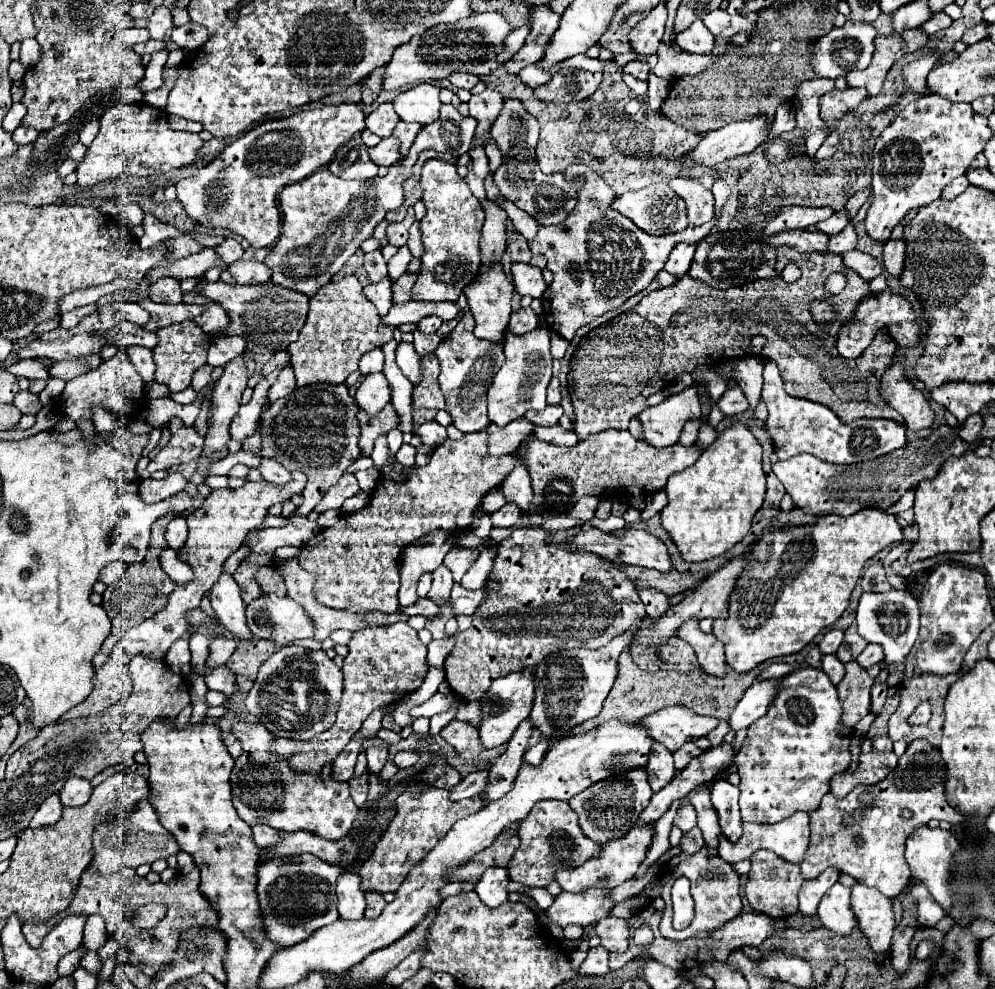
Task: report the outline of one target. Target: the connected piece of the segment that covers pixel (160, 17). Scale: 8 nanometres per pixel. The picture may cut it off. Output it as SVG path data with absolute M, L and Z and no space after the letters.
M158 6L154 10L154 14L148 18L148 32L150 32L150 38L154 40L166 40L166 32L172 28L172 14L166 6Z

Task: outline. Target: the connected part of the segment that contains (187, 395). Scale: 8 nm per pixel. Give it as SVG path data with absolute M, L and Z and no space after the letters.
M186 388L182 392L176 392L176 394L170 394L170 398L178 404L192 404L196 402L196 394L194 394L194 388Z

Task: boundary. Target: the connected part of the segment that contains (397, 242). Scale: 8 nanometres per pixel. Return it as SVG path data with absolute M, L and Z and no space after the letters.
M408 208L408 214L402 222L390 222L386 228L386 240L392 246L404 246L408 240L408 228L414 222L414 210Z

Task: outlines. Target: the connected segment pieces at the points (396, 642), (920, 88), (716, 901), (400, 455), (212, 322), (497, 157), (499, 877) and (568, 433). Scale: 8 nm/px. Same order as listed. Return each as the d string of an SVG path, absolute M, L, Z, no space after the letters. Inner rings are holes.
M396 622L390 626L366 626L352 634L348 646L348 656L344 658L344 692L338 708L336 722L330 730L314 736L312 740L292 740L274 736L270 750L280 752L288 760L288 766L294 774L312 774L318 776L326 762L334 762L336 756L350 742L354 732L362 722L376 710L390 704L402 702L410 692L418 690L426 672L426 646L416 636L406 622Z
M930 52L930 54L926 54L922 58L916 58L914 62L906 64L902 68L902 78L914 94L926 92L926 76L934 68L936 62L938 62L938 52Z
M700 848L696 854L678 854L674 856L672 860L668 860L660 872L660 878L664 880L664 888L662 888L662 898L666 902L666 916L662 918L660 922L660 932L666 934L670 940L684 940L684 938L692 938L700 932L716 932L720 930L724 924L728 924L730 920L734 920L736 916L740 916L742 912L742 896L740 896L740 876L738 872L728 864L724 862L722 858L718 856L708 856L708 848ZM680 876L686 876L690 882L692 882L692 898L696 902L696 916L692 920L692 924L684 930L674 930L672 928L672 918L670 918L670 888L674 884L676 878Z
M402 444L402 448L396 452L396 460L400 464L414 464L416 460L416 448L410 444Z
M210 302L206 312L200 316L198 324L202 326L202 330L206 334L212 334L214 338L218 338L218 336L224 336L224 330L228 328L230 320L228 320L228 316L226 316L226 312L224 312L224 308L220 304Z
M492 138L486 140L486 144L484 144L484 152L486 152L488 160L490 160L490 170L494 172L494 170L500 166L500 162L502 162L502 152L500 152L500 148L496 146L496 142L494 142Z
M494 866L494 868L486 868L486 872L482 874L480 882L476 884L476 892L480 896L480 900L490 906L490 908L498 908L500 904L508 902L508 870L502 866Z
M558 424L548 426L548 428L536 426L534 434L536 434L538 440L544 440L544 442L550 442L550 444L556 444L556 446L574 446L574 444L578 444L578 436L572 430L564 430Z

